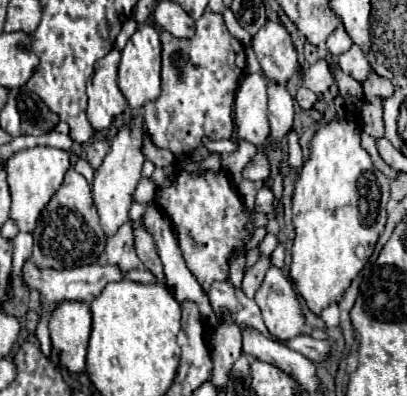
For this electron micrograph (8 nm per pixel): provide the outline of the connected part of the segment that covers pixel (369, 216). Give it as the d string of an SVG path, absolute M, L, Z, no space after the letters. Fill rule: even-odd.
M336 120L326 126L320 126L310 144L310 160L304 162L300 170L300 180L296 182L296 190L292 196L294 210L294 246L292 246L292 264L290 278L294 288L304 298L306 306L320 314L330 304L338 304L348 290L350 282L364 268L370 258L374 244L378 240L378 232L384 230L386 224L386 202L390 198L390 180L384 176L370 160L366 150L360 146L356 120ZM364 246L364 256L356 256L356 248Z

